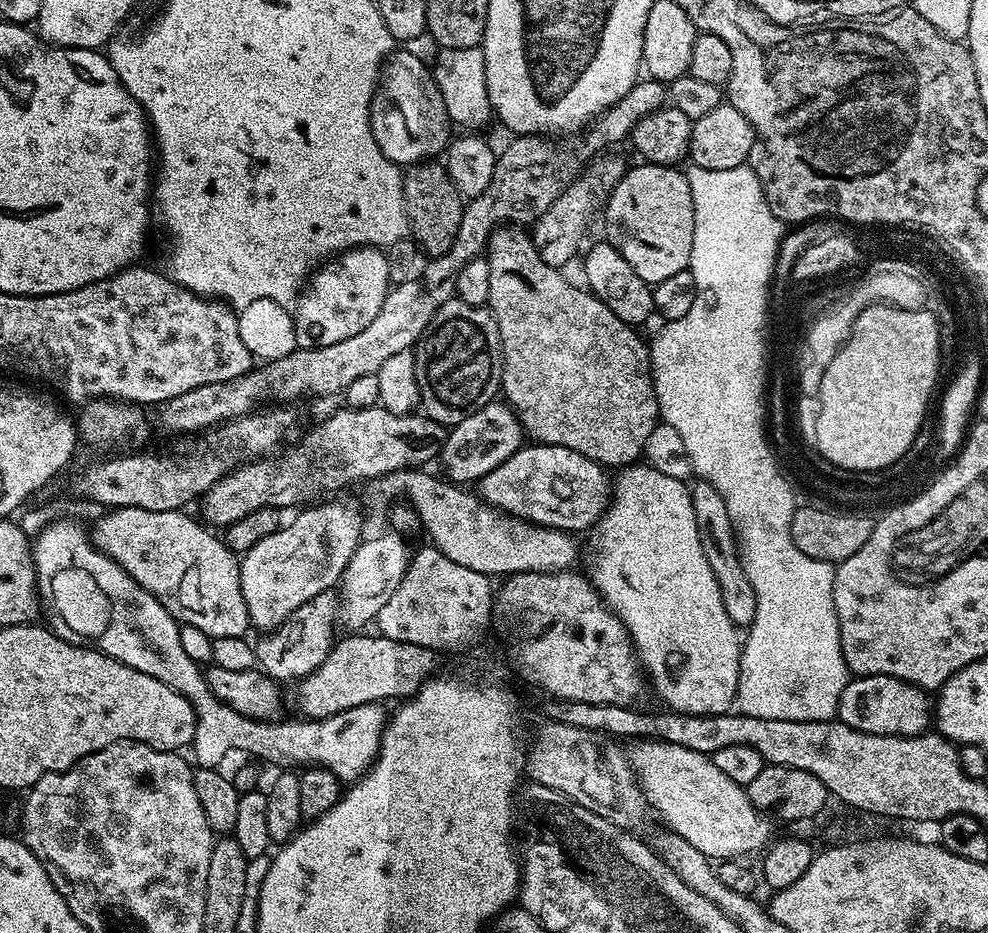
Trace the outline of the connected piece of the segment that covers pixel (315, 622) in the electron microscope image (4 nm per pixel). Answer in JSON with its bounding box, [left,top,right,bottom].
[255,591,340,682]

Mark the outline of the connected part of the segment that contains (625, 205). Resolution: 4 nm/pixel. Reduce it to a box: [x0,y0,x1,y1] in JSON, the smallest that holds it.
[603,162,694,286]

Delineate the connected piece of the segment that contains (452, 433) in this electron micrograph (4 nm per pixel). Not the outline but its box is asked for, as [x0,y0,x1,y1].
[438,402,525,482]

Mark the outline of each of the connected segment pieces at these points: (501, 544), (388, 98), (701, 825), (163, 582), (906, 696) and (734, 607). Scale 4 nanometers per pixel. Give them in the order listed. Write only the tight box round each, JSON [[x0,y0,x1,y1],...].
[[374,470,577,578],[368,50,454,166],[631,738,773,862],[90,508,250,640],[838,676,934,736],[691,479,757,628]]

